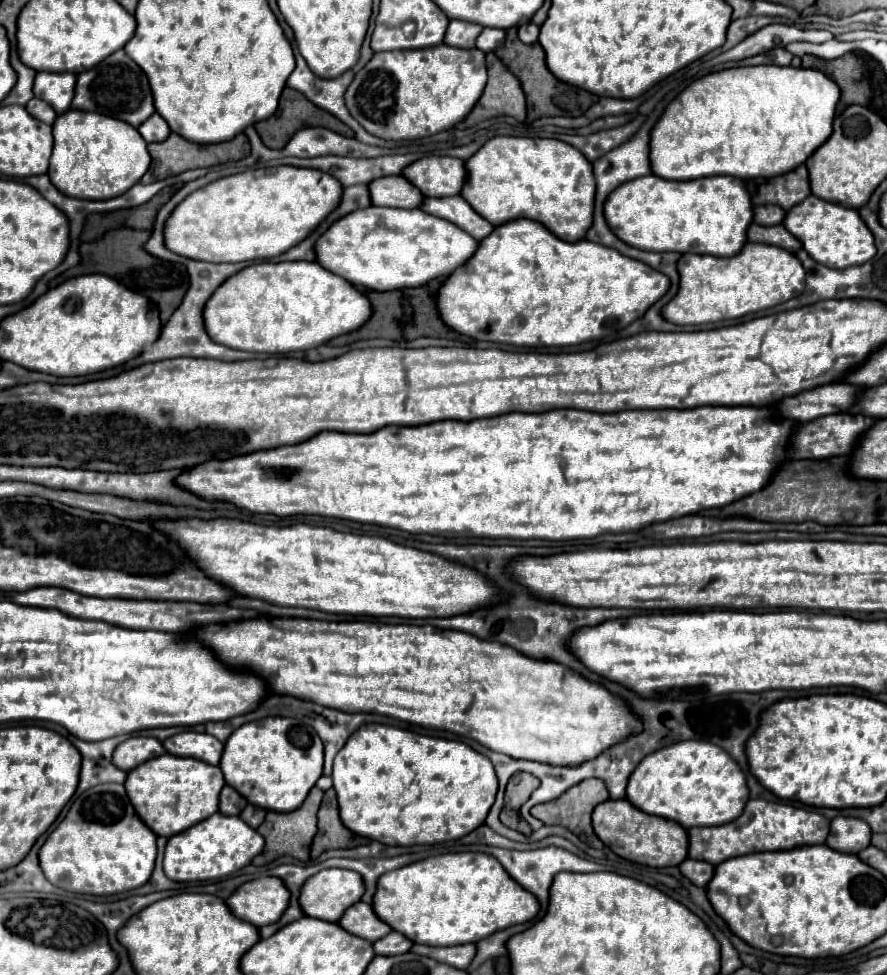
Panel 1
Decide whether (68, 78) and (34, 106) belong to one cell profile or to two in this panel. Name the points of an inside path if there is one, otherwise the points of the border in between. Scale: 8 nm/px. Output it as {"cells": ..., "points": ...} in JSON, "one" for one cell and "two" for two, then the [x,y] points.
{"cells":"two","points":[[35,98],[42,99],[43,101],[50,103],[51,107],[55,110],[55,113],[57,113],[58,116]]}

